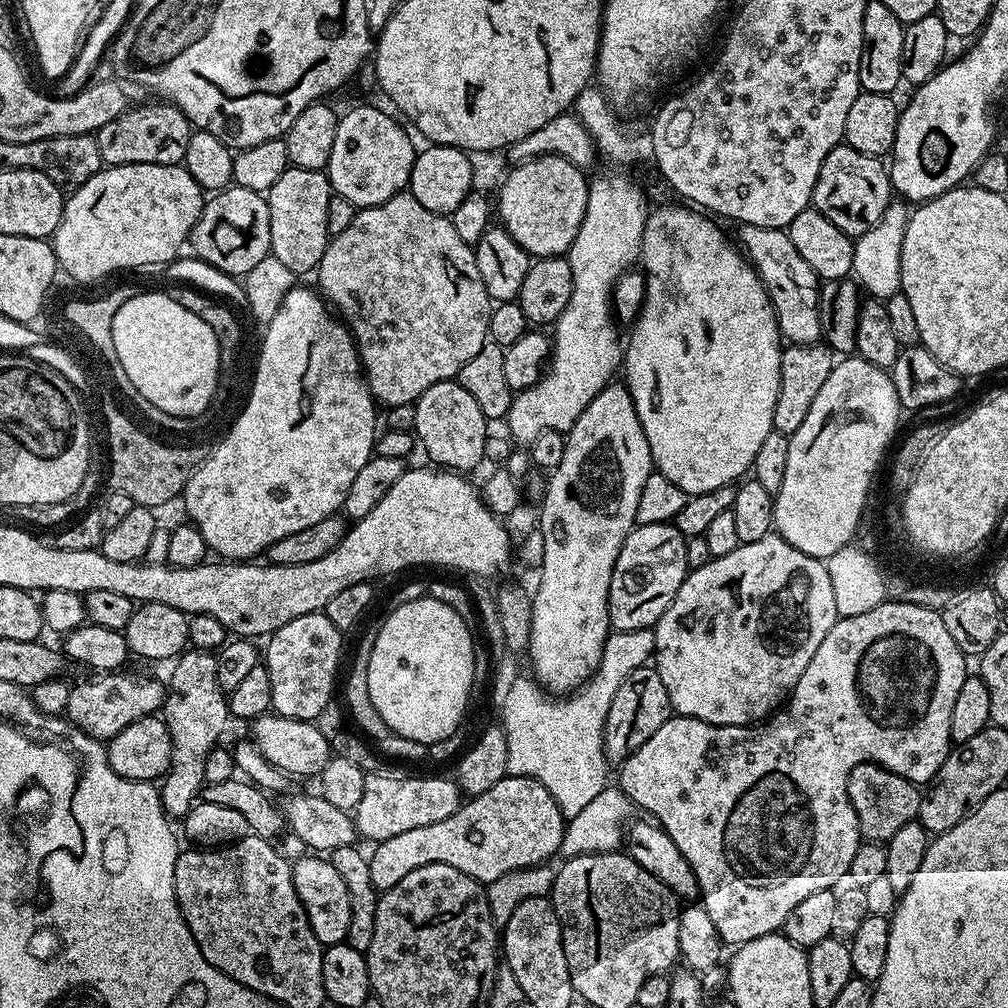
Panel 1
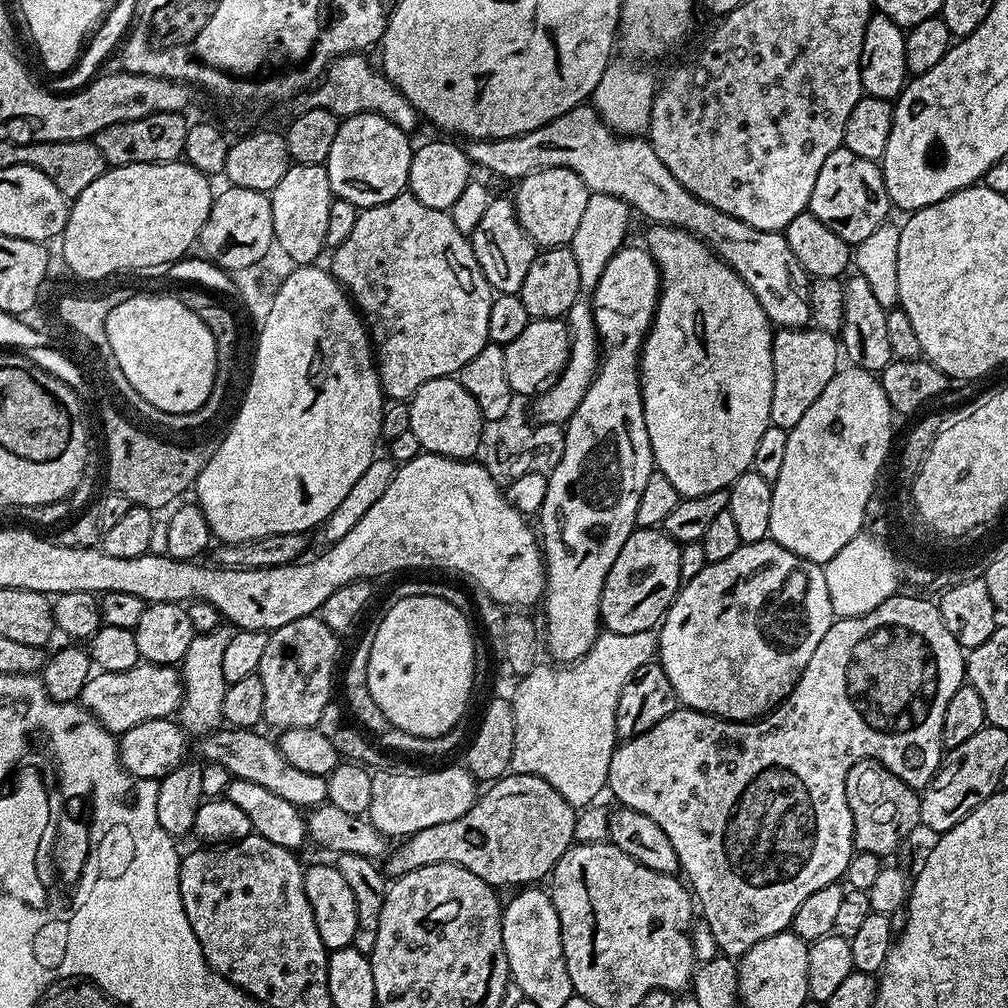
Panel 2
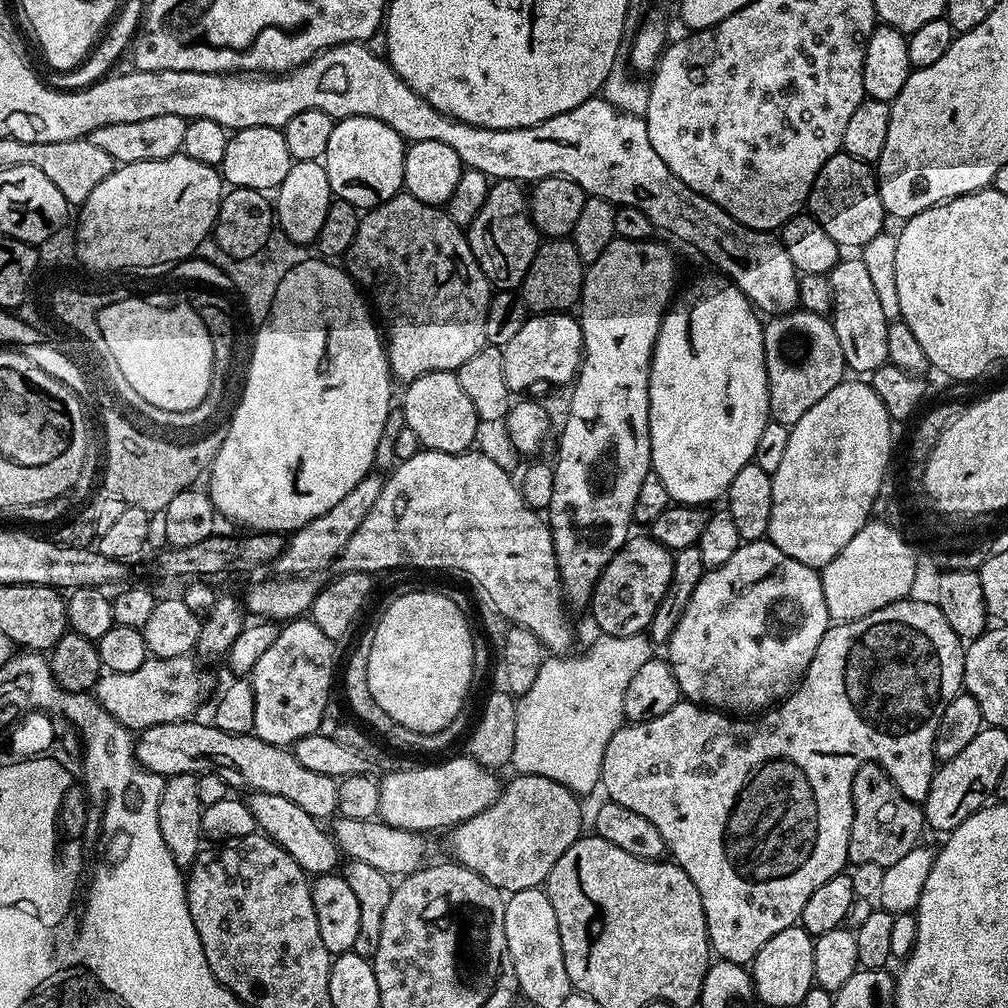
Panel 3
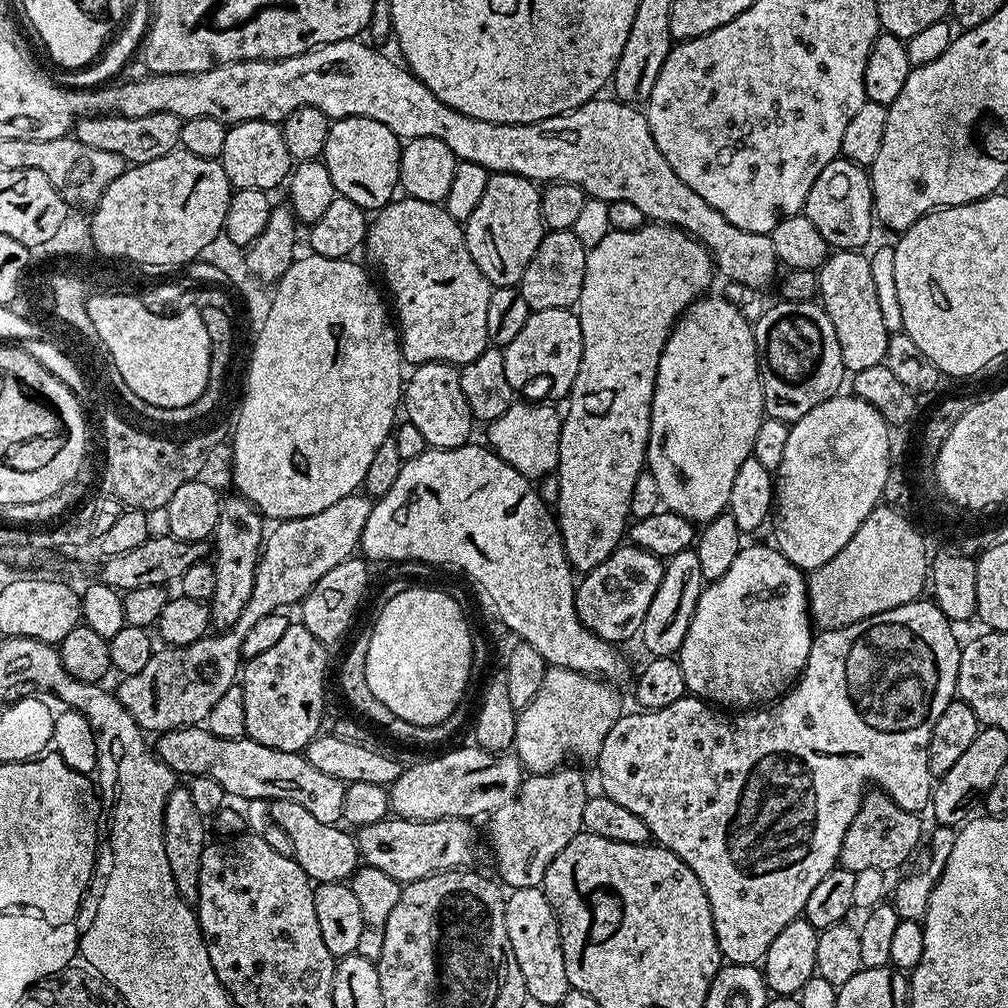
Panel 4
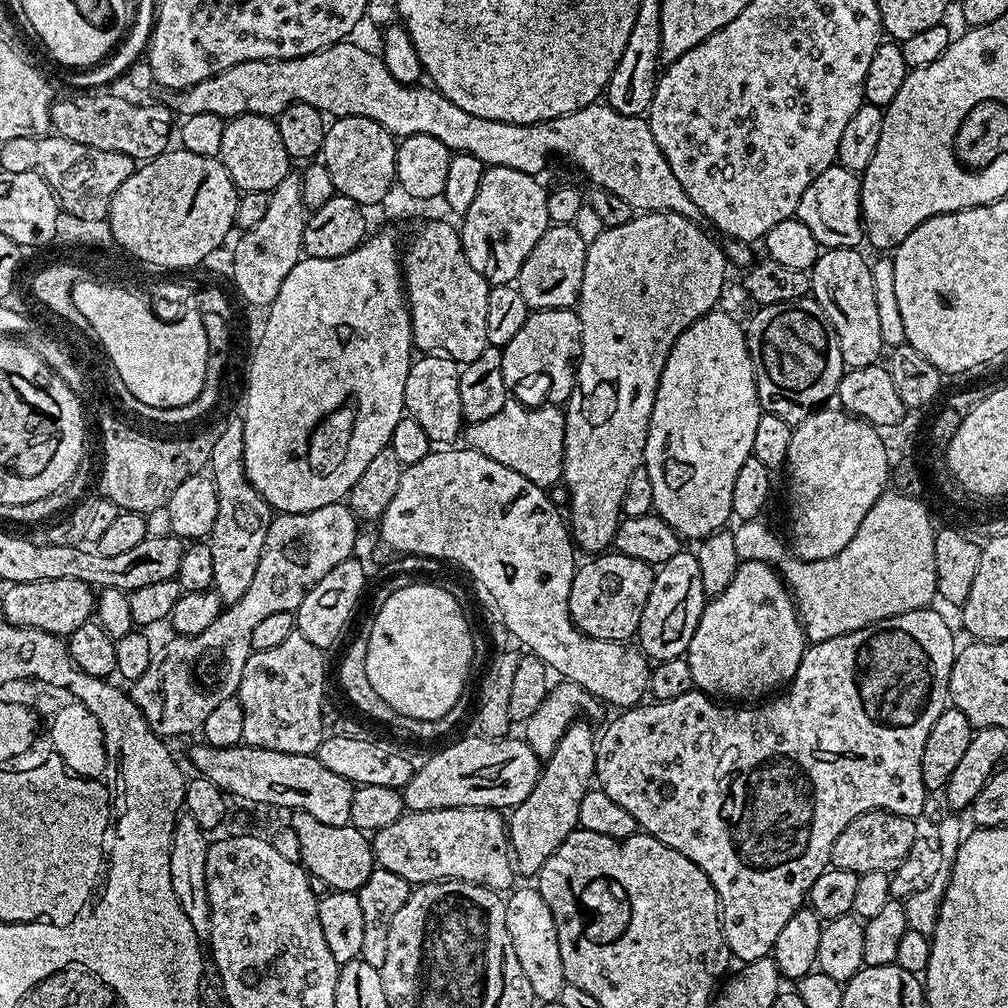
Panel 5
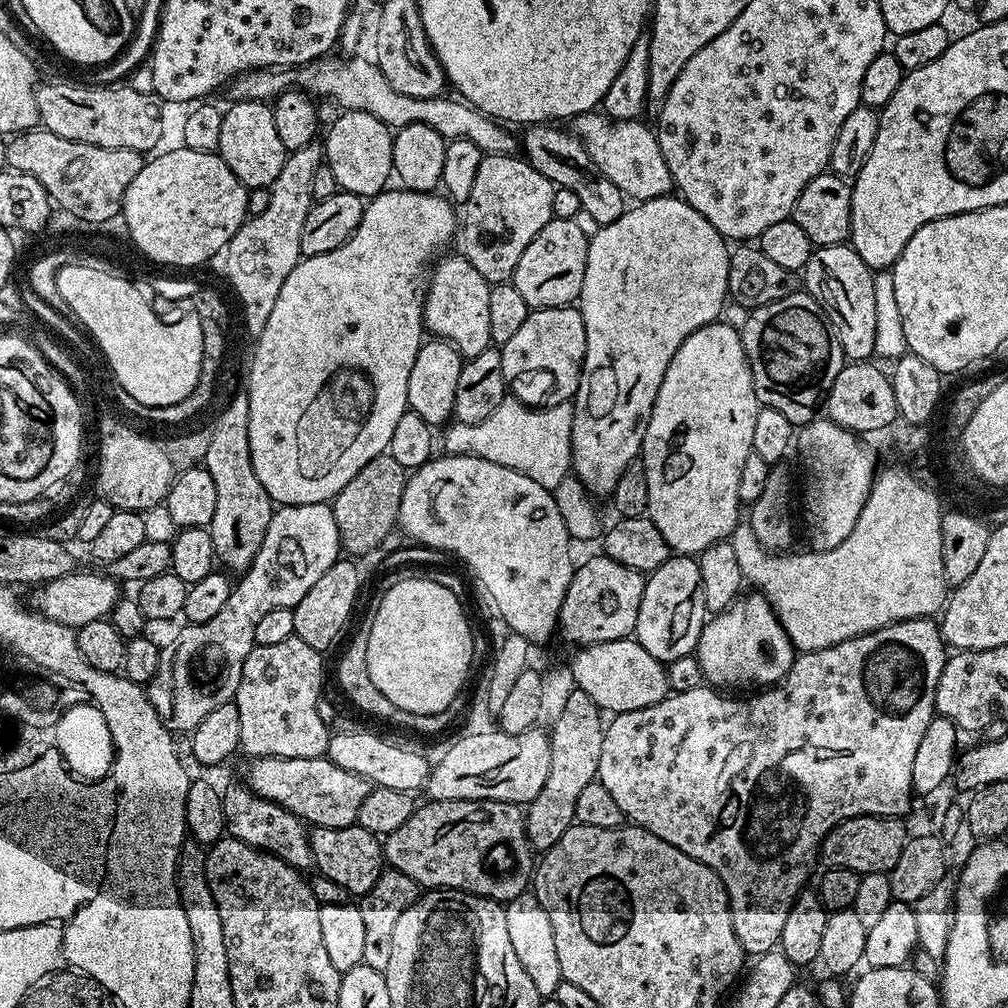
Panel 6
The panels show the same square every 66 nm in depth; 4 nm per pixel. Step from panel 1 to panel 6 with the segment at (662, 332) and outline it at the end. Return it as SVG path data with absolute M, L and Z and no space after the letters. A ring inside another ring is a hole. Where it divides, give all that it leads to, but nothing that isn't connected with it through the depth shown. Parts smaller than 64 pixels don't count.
M717 322L694 330L694 334L678 346L678 354L670 358L666 378L662 378L662 386L658 386L658 398L646 426L642 463L648 487L647 519L658 526L658 534L666 538L673 553L698 554L711 544L728 540L741 523L738 478L752 452L754 422L760 407L740 332L730 325Z

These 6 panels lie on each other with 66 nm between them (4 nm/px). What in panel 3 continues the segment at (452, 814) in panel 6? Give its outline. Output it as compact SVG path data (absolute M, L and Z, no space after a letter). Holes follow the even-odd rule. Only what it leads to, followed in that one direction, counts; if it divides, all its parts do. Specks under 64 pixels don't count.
M337 815L331 821L330 831L337 848L348 860L366 862L389 878L403 878L429 863L428 840L423 832L407 832L385 824L383 820L363 820ZM333 823L333 824L332 824Z

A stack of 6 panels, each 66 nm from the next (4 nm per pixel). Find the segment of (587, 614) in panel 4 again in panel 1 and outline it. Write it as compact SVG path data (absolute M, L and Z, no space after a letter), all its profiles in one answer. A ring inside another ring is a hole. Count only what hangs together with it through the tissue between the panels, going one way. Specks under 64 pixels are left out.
M675 523L636 524L632 533L622 542L622 550L618 554L618 562L614 562L614 574L610 578L608 591L608 622L615 631L634 631L643 628L655 629L662 614L674 602L682 582L690 571L686 562L686 546L688 541L677 529Z

